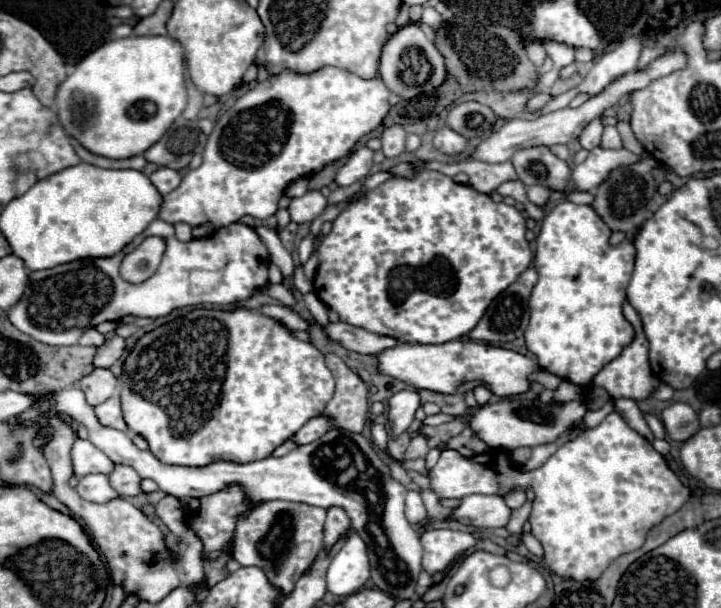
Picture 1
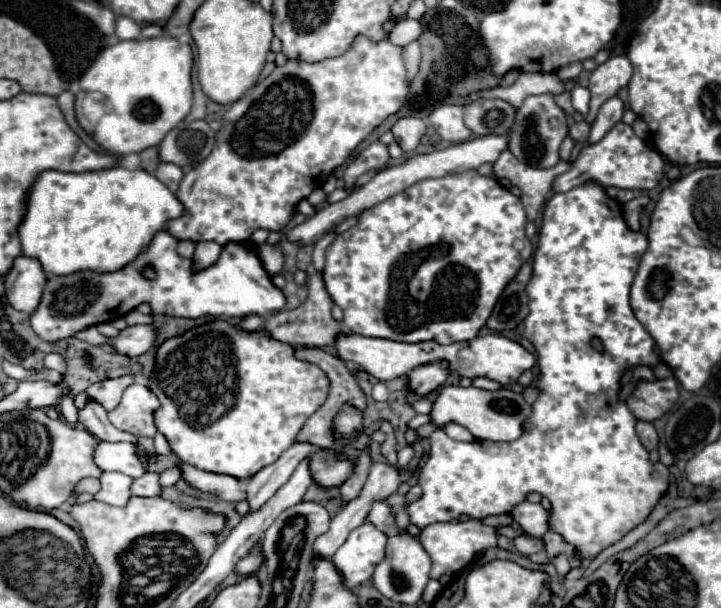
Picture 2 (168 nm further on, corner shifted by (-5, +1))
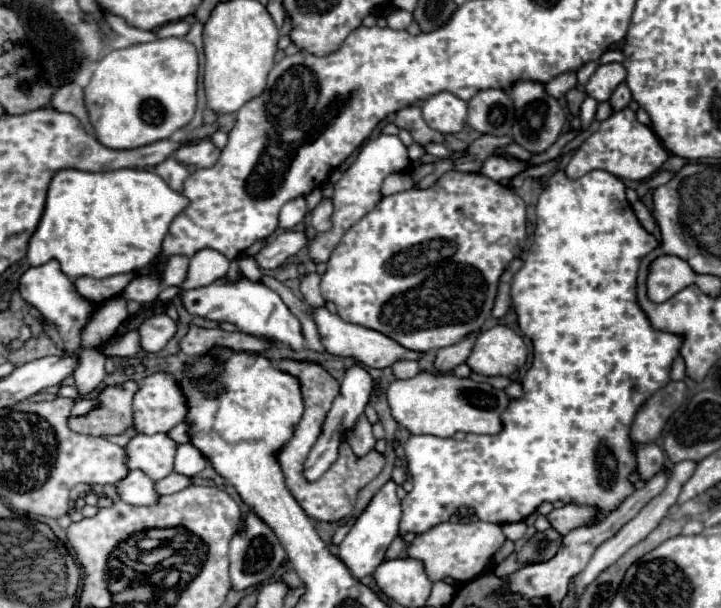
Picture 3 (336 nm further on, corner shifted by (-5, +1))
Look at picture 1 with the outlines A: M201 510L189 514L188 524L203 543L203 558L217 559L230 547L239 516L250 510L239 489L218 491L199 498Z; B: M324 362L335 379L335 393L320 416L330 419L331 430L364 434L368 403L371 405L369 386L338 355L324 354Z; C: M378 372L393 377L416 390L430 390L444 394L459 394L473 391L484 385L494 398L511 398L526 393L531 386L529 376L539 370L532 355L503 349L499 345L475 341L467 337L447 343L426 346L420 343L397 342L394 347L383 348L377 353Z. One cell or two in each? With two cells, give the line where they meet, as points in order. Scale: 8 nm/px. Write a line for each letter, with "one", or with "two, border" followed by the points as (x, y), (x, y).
A: one
B: one
C: one

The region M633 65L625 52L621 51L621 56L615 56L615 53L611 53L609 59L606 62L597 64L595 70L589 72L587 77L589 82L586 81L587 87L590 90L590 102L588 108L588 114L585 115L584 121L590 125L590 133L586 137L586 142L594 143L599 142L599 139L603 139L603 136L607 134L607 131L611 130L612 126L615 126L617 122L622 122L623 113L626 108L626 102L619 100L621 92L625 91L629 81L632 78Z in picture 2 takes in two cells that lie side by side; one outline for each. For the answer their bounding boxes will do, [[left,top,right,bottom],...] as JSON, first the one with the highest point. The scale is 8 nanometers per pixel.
[[584,51,633,124],[586,95,626,142]]

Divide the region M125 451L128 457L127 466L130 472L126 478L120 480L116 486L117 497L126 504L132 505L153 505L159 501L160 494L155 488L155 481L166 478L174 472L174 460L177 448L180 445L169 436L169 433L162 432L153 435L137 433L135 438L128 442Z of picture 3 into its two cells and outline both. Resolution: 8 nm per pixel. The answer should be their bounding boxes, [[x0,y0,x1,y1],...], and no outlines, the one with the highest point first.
[[125,433,180,481],[116,469,161,505]]

